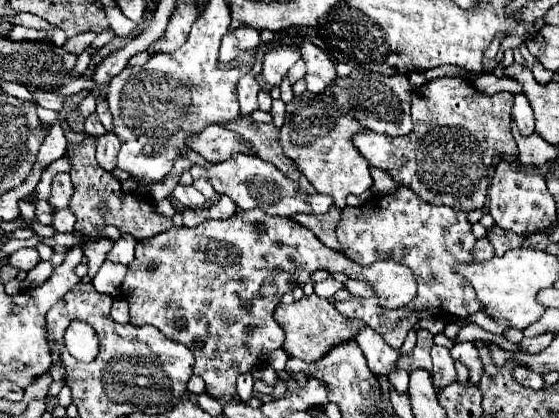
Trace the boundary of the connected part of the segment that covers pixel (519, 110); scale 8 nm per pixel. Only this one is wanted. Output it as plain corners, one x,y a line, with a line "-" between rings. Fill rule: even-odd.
517,94
515,96
515,104
513,104
513,110
511,110
511,118
517,124
517,128
519,128
521,134
533,134
535,132
533,112
531,112
529,100
523,94

